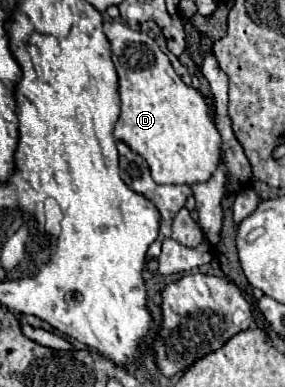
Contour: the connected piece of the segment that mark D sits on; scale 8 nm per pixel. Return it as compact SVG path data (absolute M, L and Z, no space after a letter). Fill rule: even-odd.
M119 20L103 22L105 36L113 48L113 64L119 74L121 116L115 124L115 138L127 142L141 154L157 184L187 184L207 182L221 158L221 134L209 116L209 106L203 94L177 76L167 54L145 34L145 54L125 54L139 36ZM157 46L157 52L155 52Z

